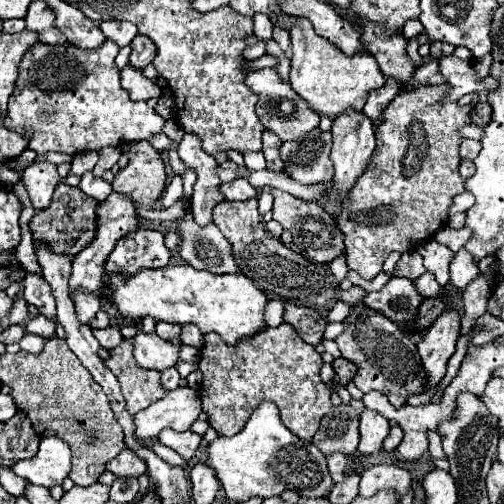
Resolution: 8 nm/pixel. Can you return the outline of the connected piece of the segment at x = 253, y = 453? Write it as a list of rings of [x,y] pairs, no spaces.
[[[260,402],[238,434],[212,440],[206,446],[206,464],[216,472],[226,496],[234,502],[244,502],[252,496],[272,498],[284,490],[294,490],[304,498],[320,498],[328,496],[332,486],[324,454],[282,424],[274,402]]]

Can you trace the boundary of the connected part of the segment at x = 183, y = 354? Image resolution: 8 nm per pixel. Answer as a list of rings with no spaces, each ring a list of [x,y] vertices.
[[[180,344],[178,360],[180,360],[180,362],[198,362],[198,360],[200,360],[200,352],[198,352],[196,348],[192,348],[192,346]]]

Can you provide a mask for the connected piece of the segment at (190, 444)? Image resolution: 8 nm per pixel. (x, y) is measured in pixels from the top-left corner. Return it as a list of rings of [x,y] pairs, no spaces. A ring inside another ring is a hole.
[[[162,430],[162,434],[158,436],[158,440],[162,444],[166,444],[168,448],[176,450],[184,460],[190,460],[198,448],[198,444],[202,442],[202,436],[198,436],[192,430],[186,432],[176,432],[176,430]]]

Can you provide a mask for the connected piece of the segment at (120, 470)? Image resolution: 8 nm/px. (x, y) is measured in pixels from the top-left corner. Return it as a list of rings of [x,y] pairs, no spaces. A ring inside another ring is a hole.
[[[124,448],[114,460],[110,460],[106,468],[116,478],[138,478],[146,472],[146,464],[136,454],[132,454],[128,448]]]

